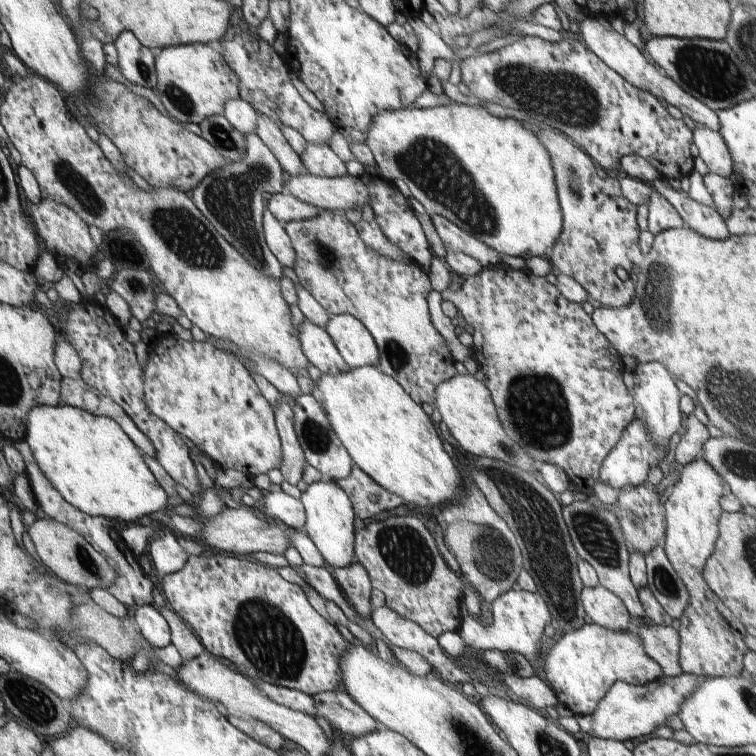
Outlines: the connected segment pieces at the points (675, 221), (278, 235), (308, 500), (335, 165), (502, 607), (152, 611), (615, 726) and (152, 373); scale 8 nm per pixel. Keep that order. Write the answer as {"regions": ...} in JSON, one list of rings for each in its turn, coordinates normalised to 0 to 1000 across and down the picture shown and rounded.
{"regions":[[[[866,250],[862,251],[854,272],[857,272],[856,304],[864,311],[884,304],[884,302],[906,300],[906,295],[899,283],[892,276],[892,272],[885,270],[884,265]]],[[[356,279],[351,282],[351,315],[356,329],[372,351],[386,356],[386,352],[392,349],[392,333],[374,299],[376,296],[365,291]]],[[[427,635],[410,640],[403,651],[398,651],[397,661],[403,669],[405,694],[402,705],[413,713],[421,725],[431,749],[458,751],[471,741],[471,701],[466,659],[444,638]]],[[[406,188],[405,198],[397,204],[406,229],[426,234],[459,233],[458,217],[433,192]]],[[[684,776],[667,783],[651,796],[653,824],[642,831],[622,812],[616,815],[616,825],[606,835],[608,841],[626,861],[661,860],[664,862],[685,862],[706,878],[714,874],[714,860],[720,833],[729,824],[725,796],[714,786],[697,783]]],[[[202,800],[183,802],[177,807],[183,835],[201,856],[226,853],[226,839],[220,817]]],[[[901,890],[897,896],[877,896],[862,905],[833,906],[824,901],[816,901],[807,914],[791,929],[788,939],[780,944],[783,950],[783,966],[780,972],[786,976],[815,979],[825,981],[839,979],[847,974],[857,974],[865,970],[889,950],[897,946],[897,937],[918,910],[929,902],[929,896],[918,892]]],[[[220,444],[209,458],[196,458],[192,481],[192,534],[198,545],[235,575],[251,582],[254,591],[276,603],[287,619],[310,620],[328,632],[372,619],[376,590],[366,569],[365,545],[354,526],[349,526],[341,516],[337,500],[308,467],[286,460],[275,450],[249,452]]]]}

